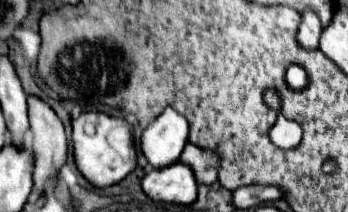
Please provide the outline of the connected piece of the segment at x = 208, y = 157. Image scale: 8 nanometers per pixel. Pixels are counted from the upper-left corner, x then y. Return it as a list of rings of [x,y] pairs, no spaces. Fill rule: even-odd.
[[[187,144],[179,156],[181,164],[189,164],[193,168],[193,174],[197,176],[197,184],[213,184],[217,182],[217,168],[219,158],[211,150],[201,150],[193,144]]]

